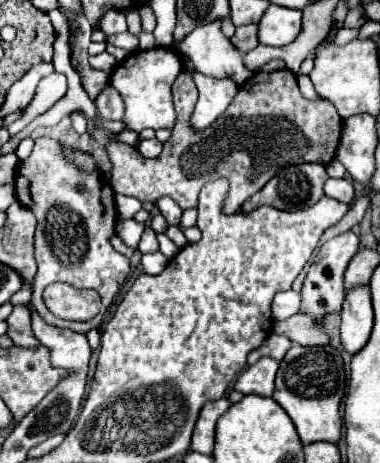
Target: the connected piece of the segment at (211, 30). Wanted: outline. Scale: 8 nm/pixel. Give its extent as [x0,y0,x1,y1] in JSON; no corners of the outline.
[174,21,254,87]

